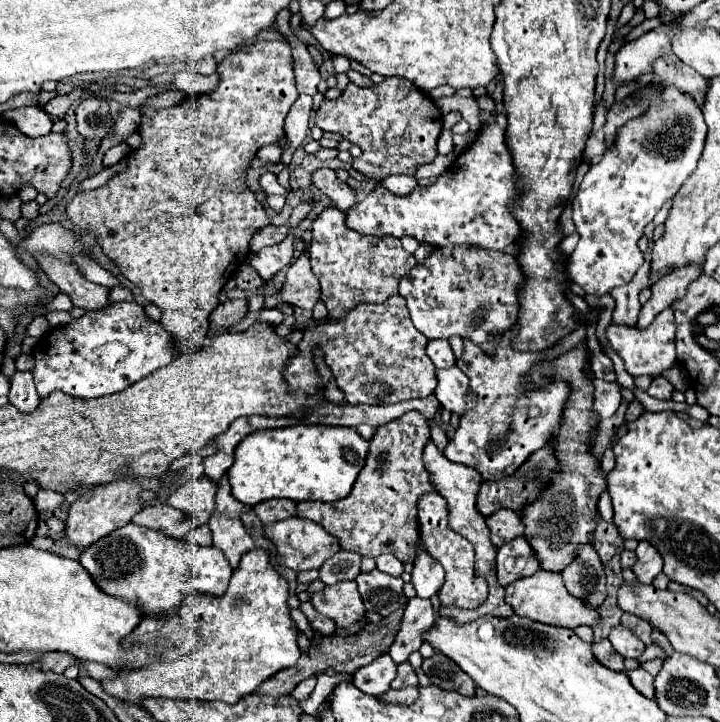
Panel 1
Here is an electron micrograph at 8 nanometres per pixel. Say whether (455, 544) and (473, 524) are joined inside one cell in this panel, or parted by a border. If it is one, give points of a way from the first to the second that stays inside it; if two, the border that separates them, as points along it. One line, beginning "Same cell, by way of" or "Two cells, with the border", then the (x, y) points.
Two cells, with the border (445, 497), (445, 500), (448, 502), (448, 509), (450, 510), (450, 525), (452, 529), (455, 529), (474, 545), (475, 570), (478, 575), (481, 575)

